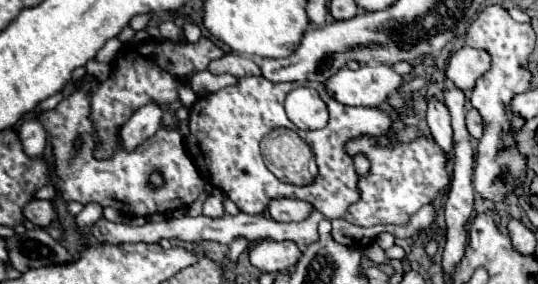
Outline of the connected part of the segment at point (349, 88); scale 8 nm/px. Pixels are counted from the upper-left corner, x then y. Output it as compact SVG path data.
M362 65L358 71L342 69L328 83L326 89L336 101L350 107L378 107L404 85L390 65Z

